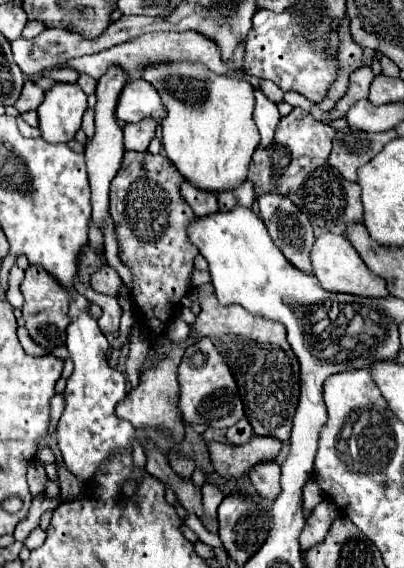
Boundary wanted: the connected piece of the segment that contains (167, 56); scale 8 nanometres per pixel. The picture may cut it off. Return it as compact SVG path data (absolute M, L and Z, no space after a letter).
M151 32L151 34L143 34L135 40L129 40L125 44L113 46L109 50L103 50L99 54L91 54L91 56L81 56L81 58L73 58L67 62L67 66L75 68L79 74L89 74L95 80L99 80L109 64L119 64L129 78L141 78L141 70L147 64L155 64L155 62L201 62L205 64L209 70L219 72L219 74L227 74L231 70L241 70L239 64L243 64L243 54L245 54L245 44L239 44L239 52L235 52L235 64L227 64L221 56L219 56L219 48L215 48L215 44L211 44L211 40L207 40L207 36L199 36L199 32Z

